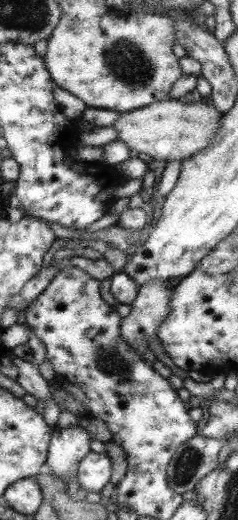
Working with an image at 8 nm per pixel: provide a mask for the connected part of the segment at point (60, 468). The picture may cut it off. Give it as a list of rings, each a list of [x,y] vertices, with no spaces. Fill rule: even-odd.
[[[76,425],[65,429],[55,428],[47,446],[43,470],[54,475],[61,482],[61,476],[65,476],[68,483],[63,484],[67,488],[67,493],[77,502],[84,501],[87,493],[78,485],[76,472],[78,461],[81,461],[91,451],[88,447],[90,440],[87,429]]]

